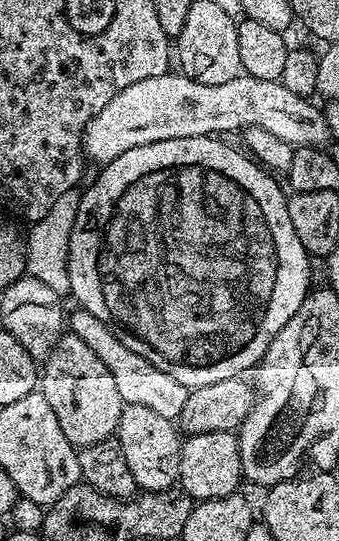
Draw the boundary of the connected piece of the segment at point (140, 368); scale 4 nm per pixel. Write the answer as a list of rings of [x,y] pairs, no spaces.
[[[79,308],[73,310],[73,314],[72,311],[70,314],[71,333],[76,334],[82,344],[87,344],[97,354],[98,360],[102,360],[106,368],[110,368],[110,376],[114,376],[118,396],[122,396],[124,403],[142,404],[142,408],[150,408],[153,412],[158,412],[158,416],[179,419],[188,399],[189,386],[174,380],[174,376],[162,372],[162,368],[154,368],[154,364],[138,356],[138,352],[130,352],[130,348],[126,348],[126,344],[122,344],[118,336],[114,336],[114,332],[110,332],[110,328],[102,324],[102,320],[98,320],[98,316]]]

